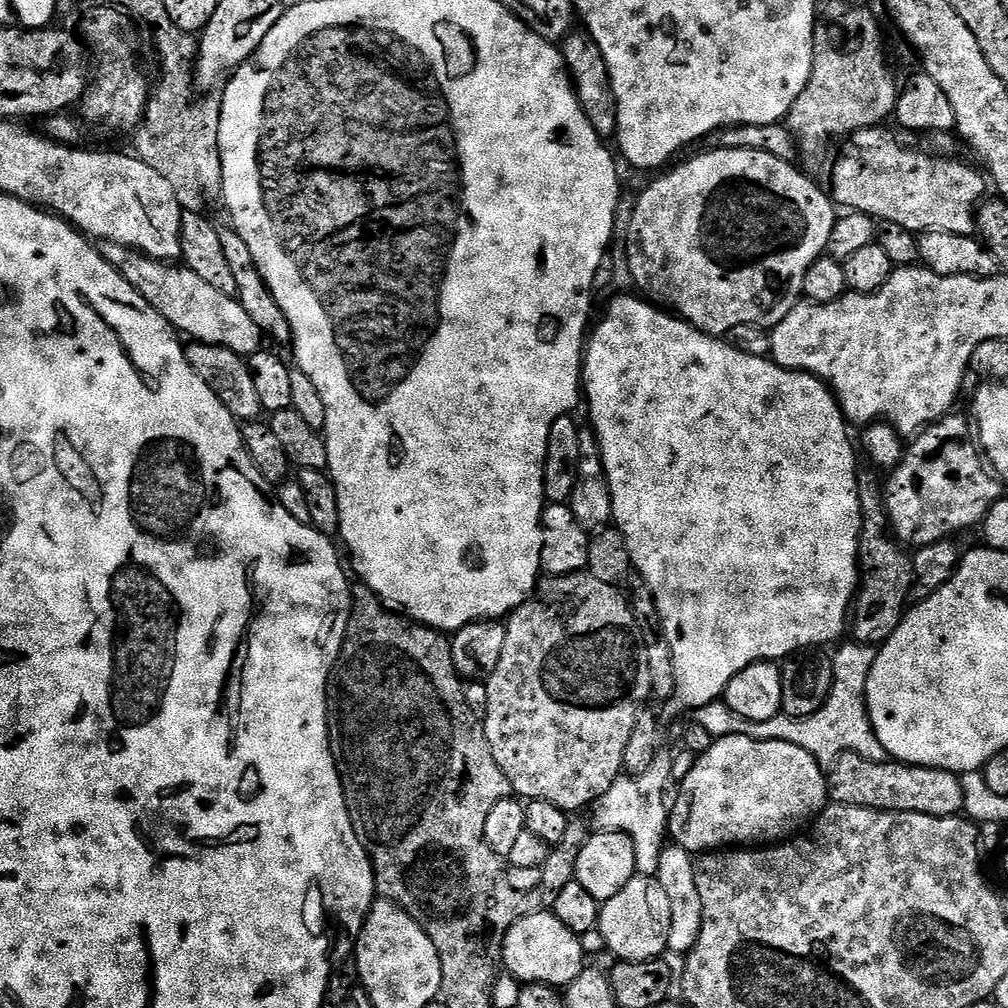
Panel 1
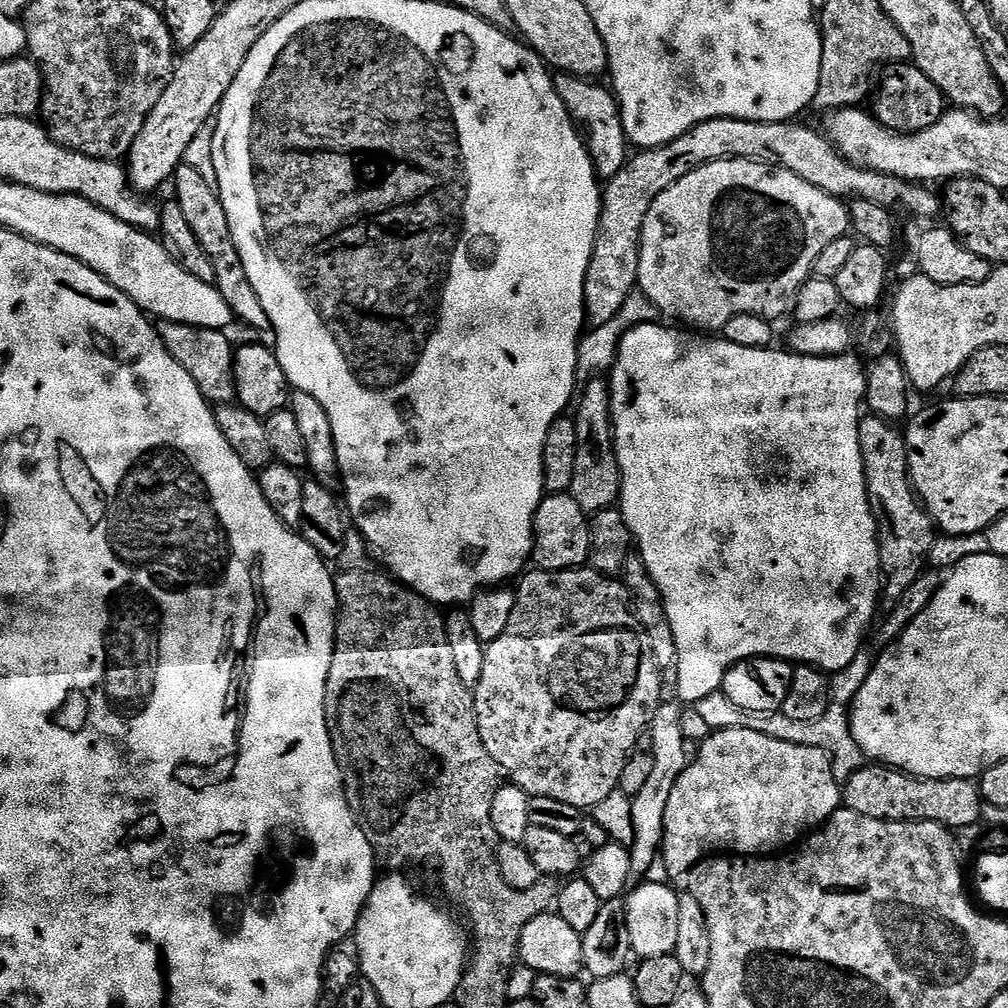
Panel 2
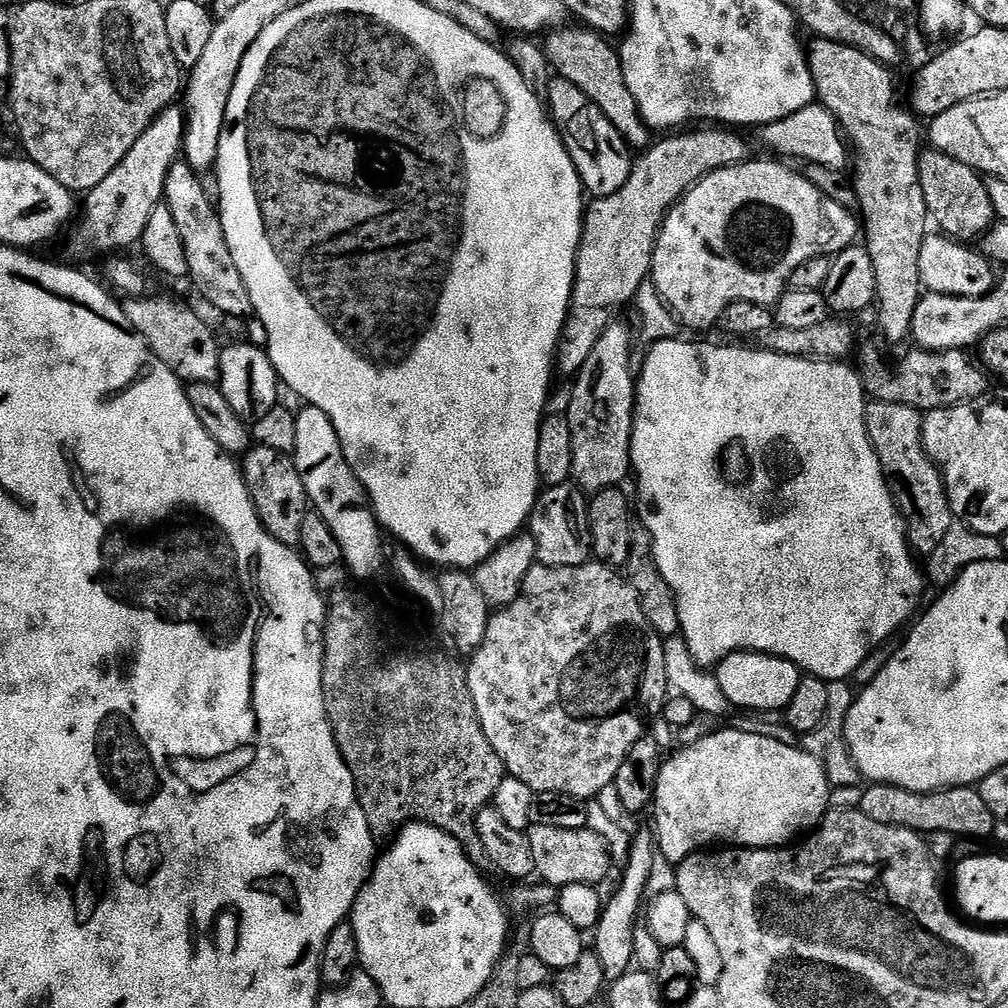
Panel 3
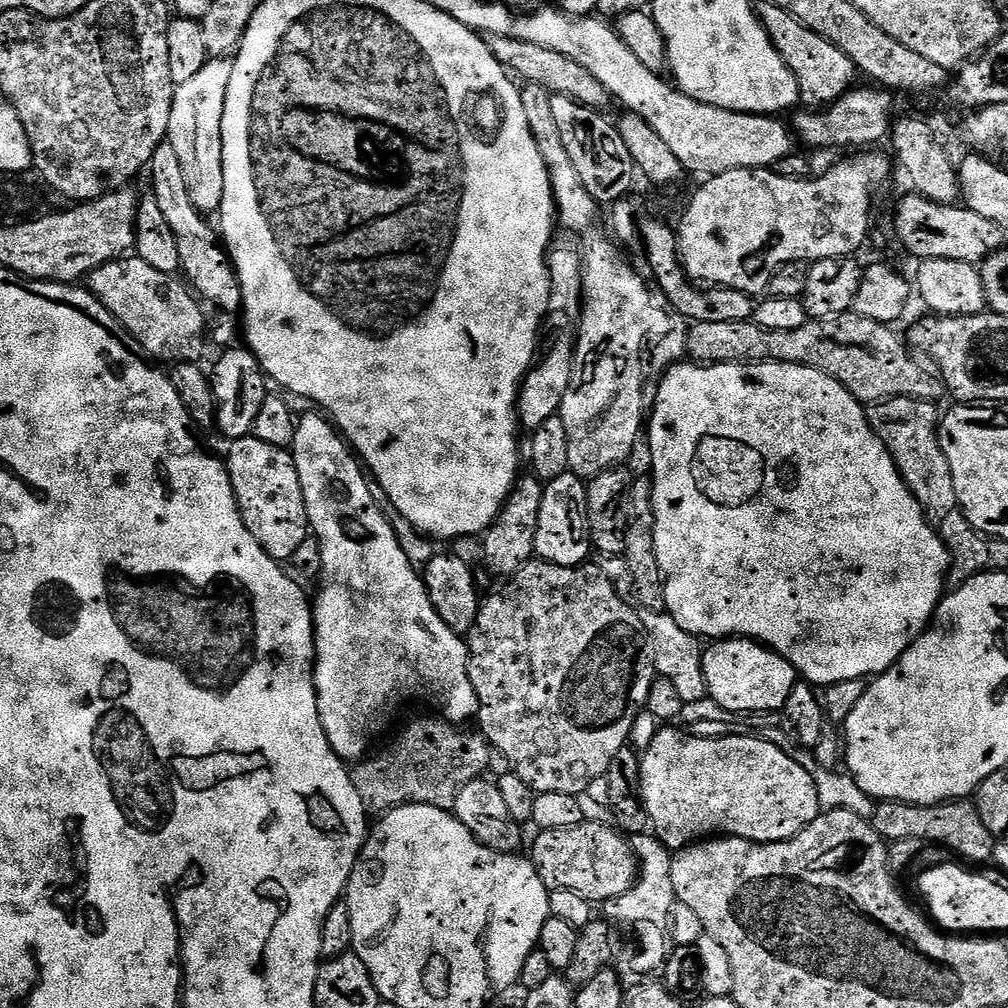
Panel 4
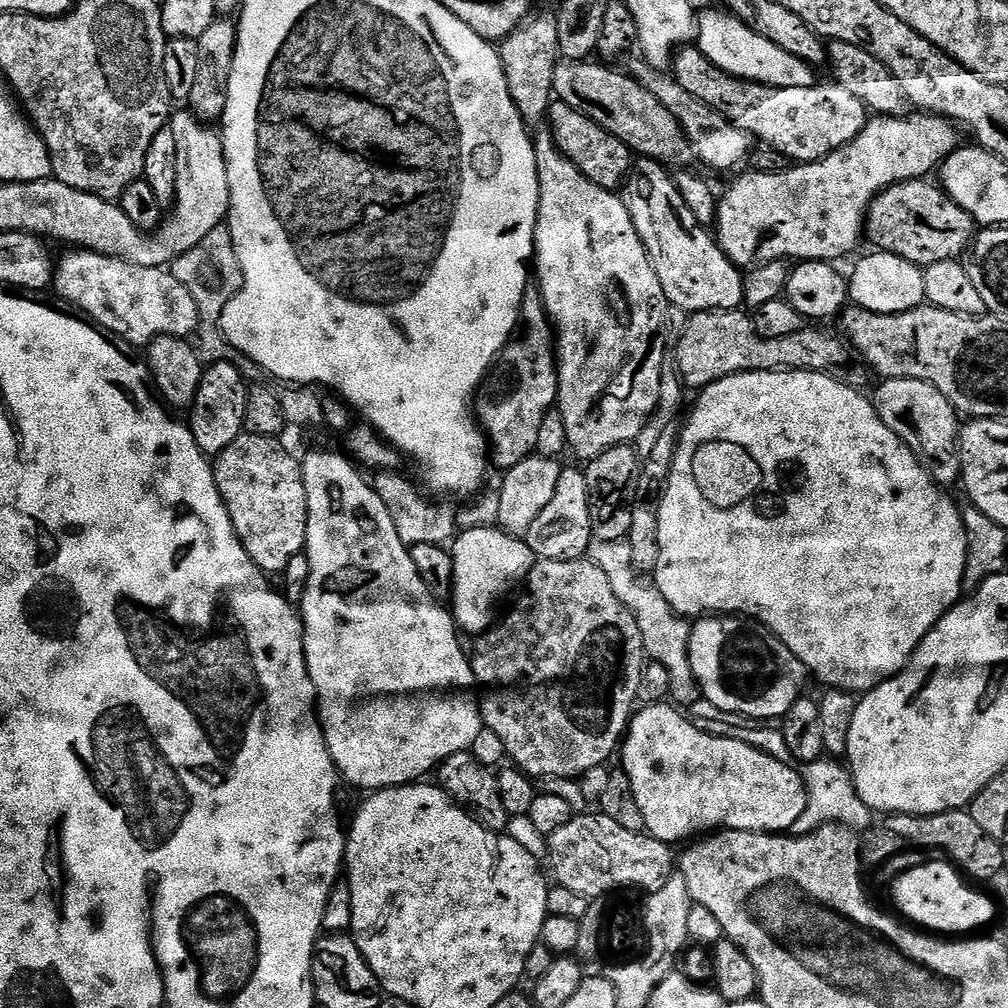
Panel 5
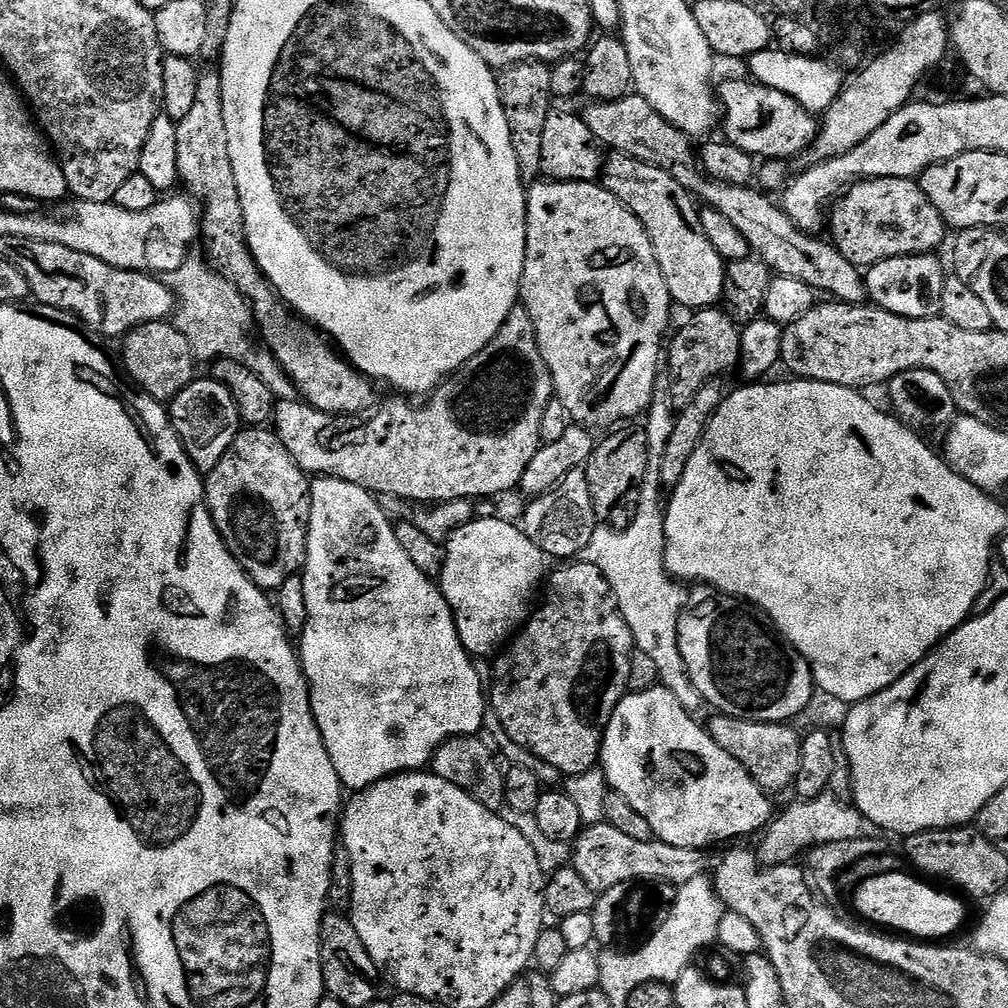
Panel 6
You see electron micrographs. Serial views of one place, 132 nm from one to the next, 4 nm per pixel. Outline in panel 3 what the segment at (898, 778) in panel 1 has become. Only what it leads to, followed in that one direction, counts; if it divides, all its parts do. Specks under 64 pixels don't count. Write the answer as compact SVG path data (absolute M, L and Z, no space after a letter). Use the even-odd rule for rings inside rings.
M872 782L863 789L858 811L866 814L866 818L874 818L874 822L882 822L882 826L909 828L921 834L946 831L957 838L991 837L997 824L986 802L982 802L982 794L972 786L942 788L938 792L911 792L893 784Z

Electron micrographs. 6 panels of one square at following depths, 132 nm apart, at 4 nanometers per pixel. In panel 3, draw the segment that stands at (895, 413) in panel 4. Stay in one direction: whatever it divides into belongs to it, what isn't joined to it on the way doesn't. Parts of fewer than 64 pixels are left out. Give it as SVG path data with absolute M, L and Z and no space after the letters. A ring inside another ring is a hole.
M872 400L864 409L868 437L878 454L880 465L884 468L884 475L890 481L896 508L903 516L908 529L908 547L920 558L927 558L931 552L938 550L938 542L942 542L942 538L946 538L946 534L954 527L948 491L944 489L944 476L936 467L936 463L928 457L928 451L924 448L924 417L925 413L918 411L914 406L902 406L881 400Z

